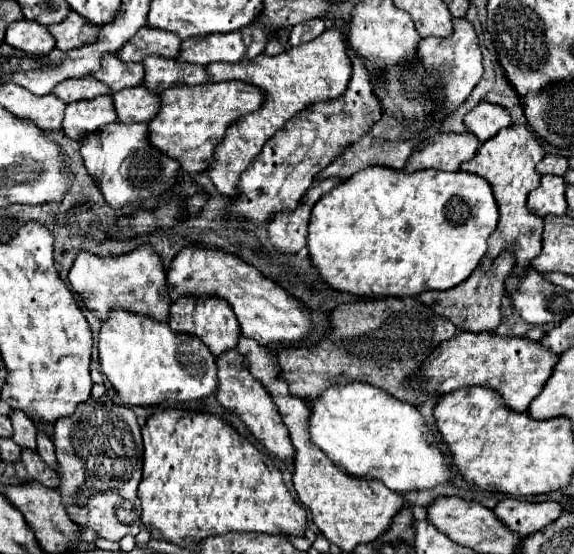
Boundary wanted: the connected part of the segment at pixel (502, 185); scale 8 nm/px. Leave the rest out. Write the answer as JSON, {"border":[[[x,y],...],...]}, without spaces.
{"border":[[[511,125],[501,129],[495,137],[481,143],[477,155],[471,161],[461,163],[461,171],[477,173],[485,177],[495,193],[495,199],[499,203],[499,225],[489,237],[489,249],[487,259],[495,259],[503,249],[511,249],[517,255],[517,265],[513,273],[521,273],[521,269],[527,269],[531,259],[537,257],[537,251],[541,249],[541,233],[543,233],[543,219],[535,217],[527,209],[527,193],[533,191],[539,185],[541,175],[537,173],[537,163],[545,157],[545,151],[539,143],[539,139],[525,127],[525,125]]]}

